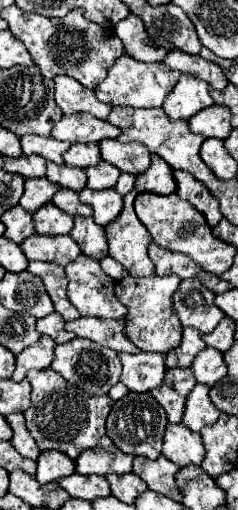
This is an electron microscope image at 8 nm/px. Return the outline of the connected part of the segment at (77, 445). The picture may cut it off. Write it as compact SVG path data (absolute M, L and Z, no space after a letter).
M31 369L27 373L27 379L33 391L31 391L31 405L25 411L25 423L41 451L55 449L75 461L79 453L85 449L111 445L111 439L105 435L105 419L113 405L109 395L91 397L81 389L73 387L71 383L67 383L53 369L43 369L43 371Z

